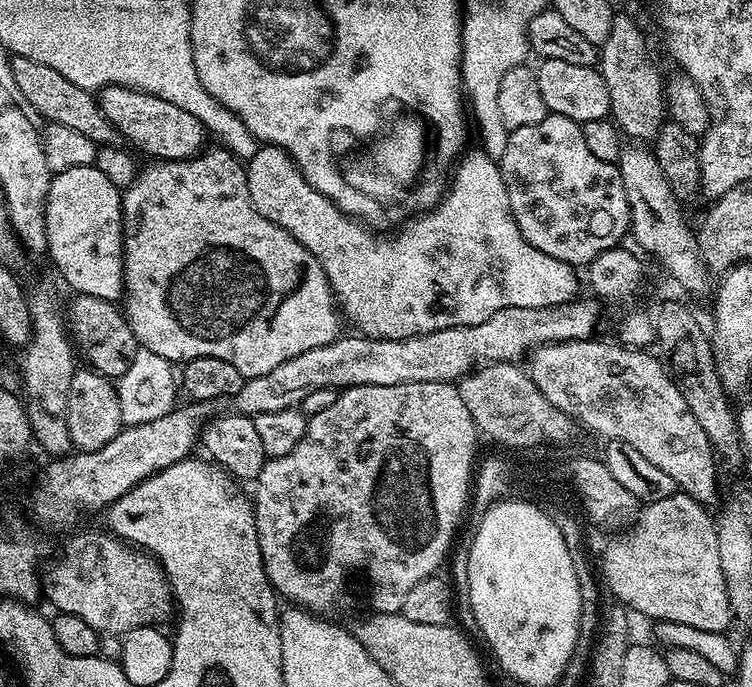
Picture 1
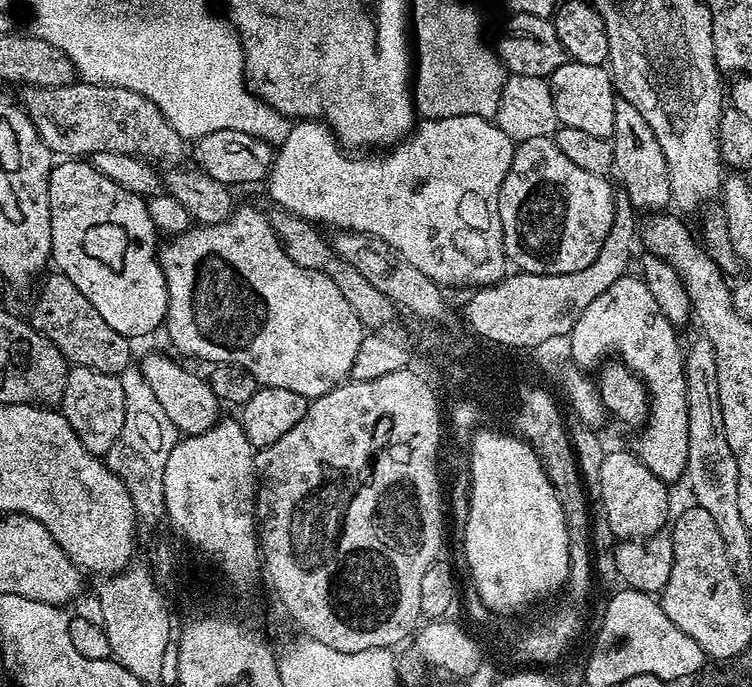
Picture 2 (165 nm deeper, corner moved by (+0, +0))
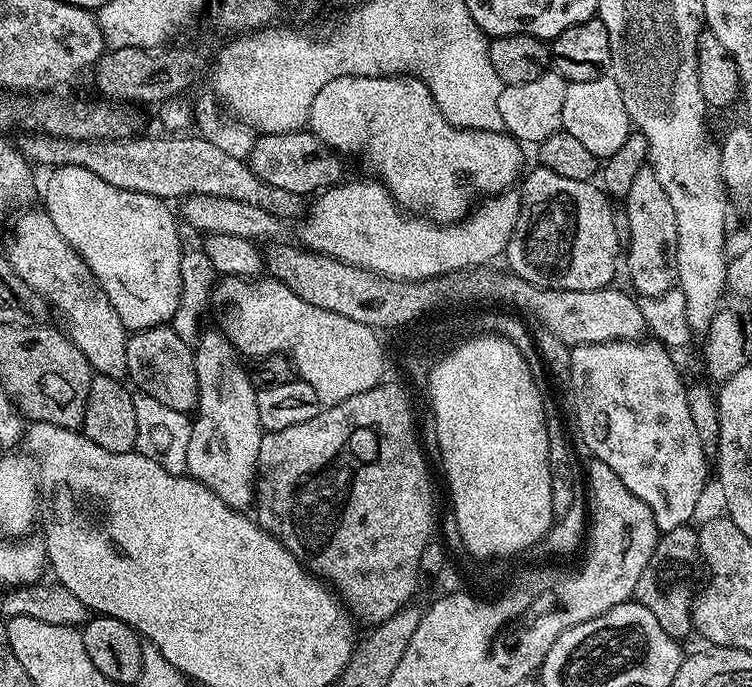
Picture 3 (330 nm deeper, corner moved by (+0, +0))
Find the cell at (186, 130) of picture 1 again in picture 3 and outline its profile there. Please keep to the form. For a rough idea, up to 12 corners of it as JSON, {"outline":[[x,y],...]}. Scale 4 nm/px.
{"outline":[[310,130],[261,135],[262,182],[302,198],[341,183],[341,153]]}

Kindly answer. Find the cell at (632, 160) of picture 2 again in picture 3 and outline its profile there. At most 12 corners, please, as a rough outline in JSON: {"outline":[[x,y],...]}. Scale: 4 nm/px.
{"outline":[[658,174],[630,185],[628,280],[637,297],[676,283],[678,222]]}

